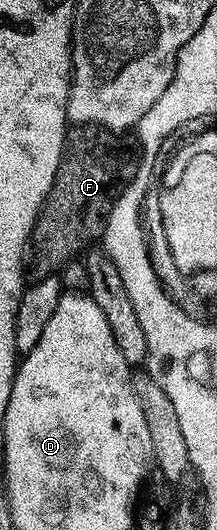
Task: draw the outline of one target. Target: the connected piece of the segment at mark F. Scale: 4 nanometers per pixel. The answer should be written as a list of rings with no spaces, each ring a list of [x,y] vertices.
[[[84,127],[77,133],[80,134],[73,141],[71,138],[67,142],[56,172],[56,181],[50,187],[48,198],[44,200],[32,229],[30,257],[40,264],[36,269],[37,278],[47,277],[50,270],[59,270],[68,261],[83,254],[92,243],[88,241],[95,237],[97,240],[103,234],[112,208],[116,205],[118,190],[127,185],[136,173],[137,150],[132,150],[120,138],[123,136],[119,132]]]

